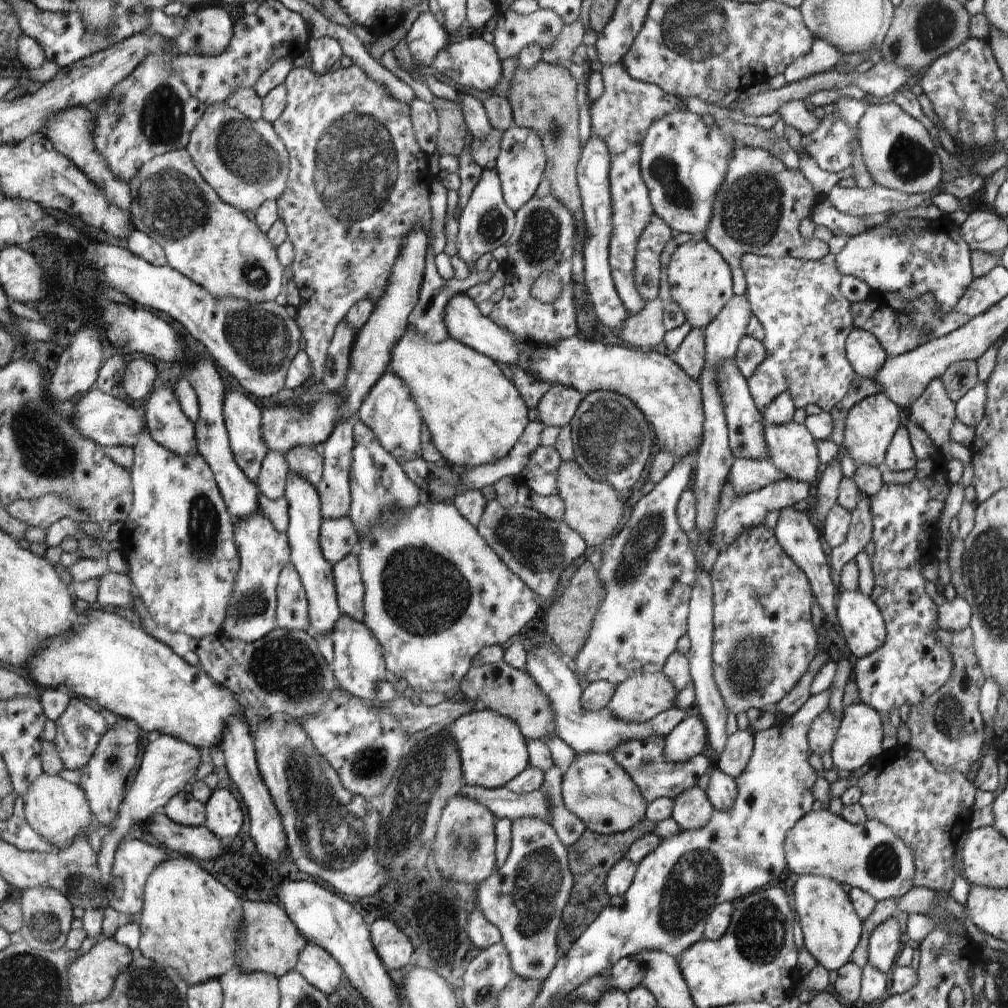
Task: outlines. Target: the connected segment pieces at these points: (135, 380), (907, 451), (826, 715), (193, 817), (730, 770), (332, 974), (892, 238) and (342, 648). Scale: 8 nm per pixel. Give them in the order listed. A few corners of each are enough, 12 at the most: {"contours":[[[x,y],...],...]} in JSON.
{"contours":[[[144,358],[130,360],[122,385],[134,404],[156,389],[158,373]],[[904,423],[885,452],[882,469],[910,470],[917,463]],[[829,708],[807,734],[812,753],[831,752],[841,717]],[[182,791],[165,804],[175,823],[205,824],[205,805]],[[753,733],[728,735],[717,766],[734,780],[745,771]],[[306,944],[294,968],[326,995],[342,986],[334,956]],[[946,215],[866,229],[835,255],[840,274],[948,314],[974,279]],[[342,614],[330,637],[344,693],[384,705],[402,697],[386,681],[384,648]]]}

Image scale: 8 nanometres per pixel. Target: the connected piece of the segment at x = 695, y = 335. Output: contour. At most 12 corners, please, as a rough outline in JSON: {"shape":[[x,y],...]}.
{"shape":[[690,329],[672,358],[695,381],[705,363],[702,330]]}

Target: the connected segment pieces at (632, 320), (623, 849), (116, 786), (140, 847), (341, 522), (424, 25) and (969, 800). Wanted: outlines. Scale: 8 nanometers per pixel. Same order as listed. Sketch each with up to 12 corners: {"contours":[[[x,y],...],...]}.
{"contours":[[[669,300],[648,301],[616,335],[636,349],[654,348],[667,333]],[[644,818],[613,835],[585,829],[567,847],[574,884],[557,930],[560,959],[609,903],[605,880]],[[118,717],[84,768],[58,774],[82,788],[93,816],[120,815],[138,725]],[[122,842],[112,906],[128,918],[144,906],[145,884],[167,860],[161,847]],[[350,517],[324,519],[320,541],[335,565],[356,551]],[[428,11],[404,39],[418,68],[435,61],[449,34]],[[897,744],[857,780],[869,819],[948,893],[977,788]]]}

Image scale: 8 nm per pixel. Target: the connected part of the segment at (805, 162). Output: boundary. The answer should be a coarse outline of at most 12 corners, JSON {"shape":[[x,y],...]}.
{"shape":[[804,150],[799,171],[810,181],[818,199],[840,180],[854,177],[852,165],[826,172]]}

